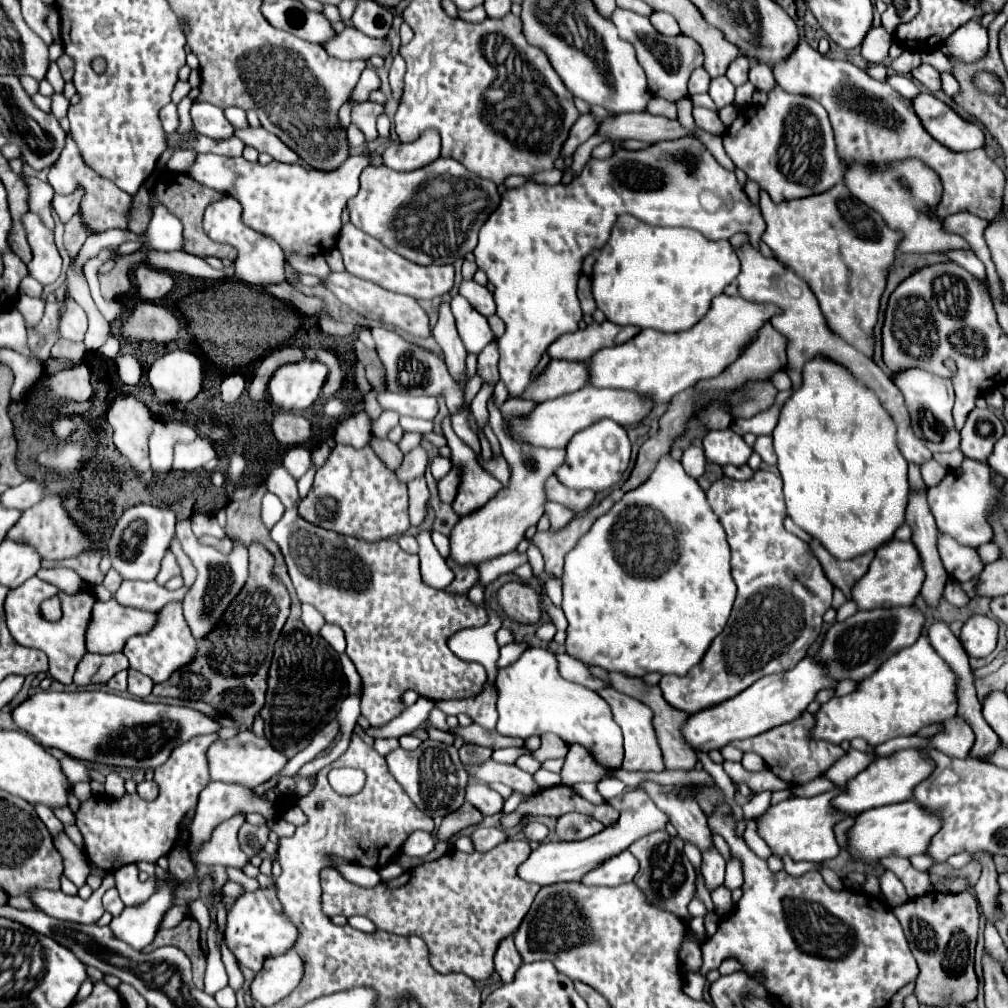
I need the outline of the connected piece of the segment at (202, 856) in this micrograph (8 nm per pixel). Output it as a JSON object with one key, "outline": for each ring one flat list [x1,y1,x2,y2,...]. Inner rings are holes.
{"outline":[[235,815,229,821,215,827,209,843,201,845,201,851,193,851,193,863,203,863,209,867,225,865,225,867,243,867,249,863,249,857,241,851,237,841,237,831,243,825,245,817]]}

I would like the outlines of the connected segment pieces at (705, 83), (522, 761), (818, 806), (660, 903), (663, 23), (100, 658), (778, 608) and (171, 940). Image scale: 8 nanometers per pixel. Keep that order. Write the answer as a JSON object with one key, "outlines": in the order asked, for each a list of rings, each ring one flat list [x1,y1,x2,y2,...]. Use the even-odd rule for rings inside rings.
{"outlines":[[[703,67,695,69,691,79,689,79,689,95,693,97,695,93,707,93,709,91,709,81,711,81,711,77]],[[523,755,523,757,519,757,519,761,517,761,517,767,533,775,535,771,539,771,539,769,541,769,541,761,537,761,533,755]],[[833,789,829,793,821,793,811,799,791,797,787,801,781,801,769,807,767,813,759,817,757,831,765,839,765,843,771,847,773,855,777,857,789,855,793,861,815,861,815,863,823,863,827,859,837,857,839,843,835,839,833,827,835,823,845,819,845,815,831,805,831,799,835,799,839,793,841,789]],[[661,829,637,839,637,843,631,843,629,851,639,861,639,873,635,875,633,883,637,883,649,903,655,907,665,907,665,911,673,911,673,915,681,915,681,919,685,919,689,925,693,917,689,915,687,905,695,897,695,869,689,859,685,859,683,841,679,837,667,835,667,831]],[[657,11,649,17,649,21,653,23,653,27,661,33,661,35,679,35,679,25,677,21,673,19,673,15,669,13,663,13,663,11]],[[87,653,75,671,75,685,87,687,87,685,99,685,107,683,115,673,129,669,129,661,123,653,113,655,95,655]],[[757,471,749,481,733,481,729,477,723,477,711,485,707,499,713,511,719,515,719,521,727,533,731,547,731,575,737,585,737,599,725,629,713,639,703,661,693,667,689,675,665,675,659,683,665,701,675,709,685,711,687,715,695,715,739,695,765,675,793,669,807,655,809,645,819,637,823,615,831,607,833,597,833,585,825,577,819,561,811,555,809,545,783,527,785,501,783,481,779,475,771,471]],[[185,917,175,929,167,929,167,931,159,931,153,939,153,943,145,949,145,951,153,951,161,945,173,945,173,947,181,947,191,963,193,963,193,983,203,989,203,975,205,975,205,955,199,947,199,935,195,933,195,919,193,917]]]}

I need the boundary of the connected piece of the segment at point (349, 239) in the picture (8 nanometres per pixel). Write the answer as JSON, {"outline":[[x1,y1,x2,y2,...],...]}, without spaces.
{"outline":[[351,223,343,225,339,239,337,239,337,245,343,255,345,269,351,275,361,277,365,281,373,281,393,293,403,293,403,295,409,295,409,297,421,301,421,299,433,299,433,297,445,295,453,287,453,279,455,279,453,265,427,265,427,267,417,265,417,263,397,255,395,251,383,247,377,239,373,239,371,235,353,227]]}

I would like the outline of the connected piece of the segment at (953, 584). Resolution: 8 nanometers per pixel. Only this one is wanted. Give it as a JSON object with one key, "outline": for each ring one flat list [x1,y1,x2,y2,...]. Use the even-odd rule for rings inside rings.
{"outline":[[949,579,947,585,945,585,945,591,943,591,943,597,955,605,955,607,965,607,969,603,969,595,961,589,961,585,955,581,955,579]]}

